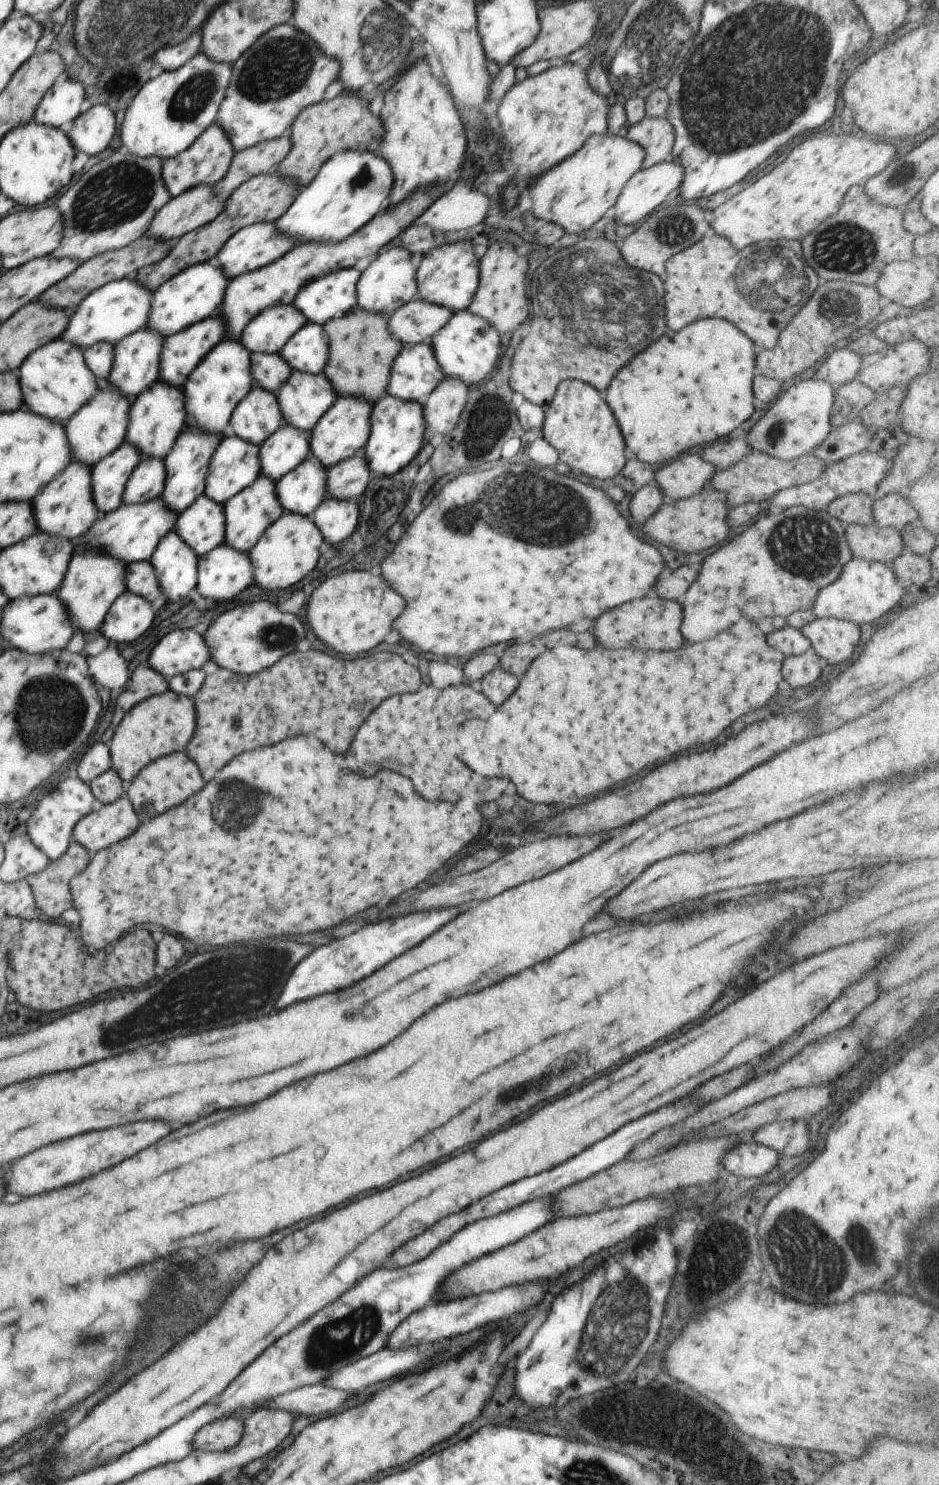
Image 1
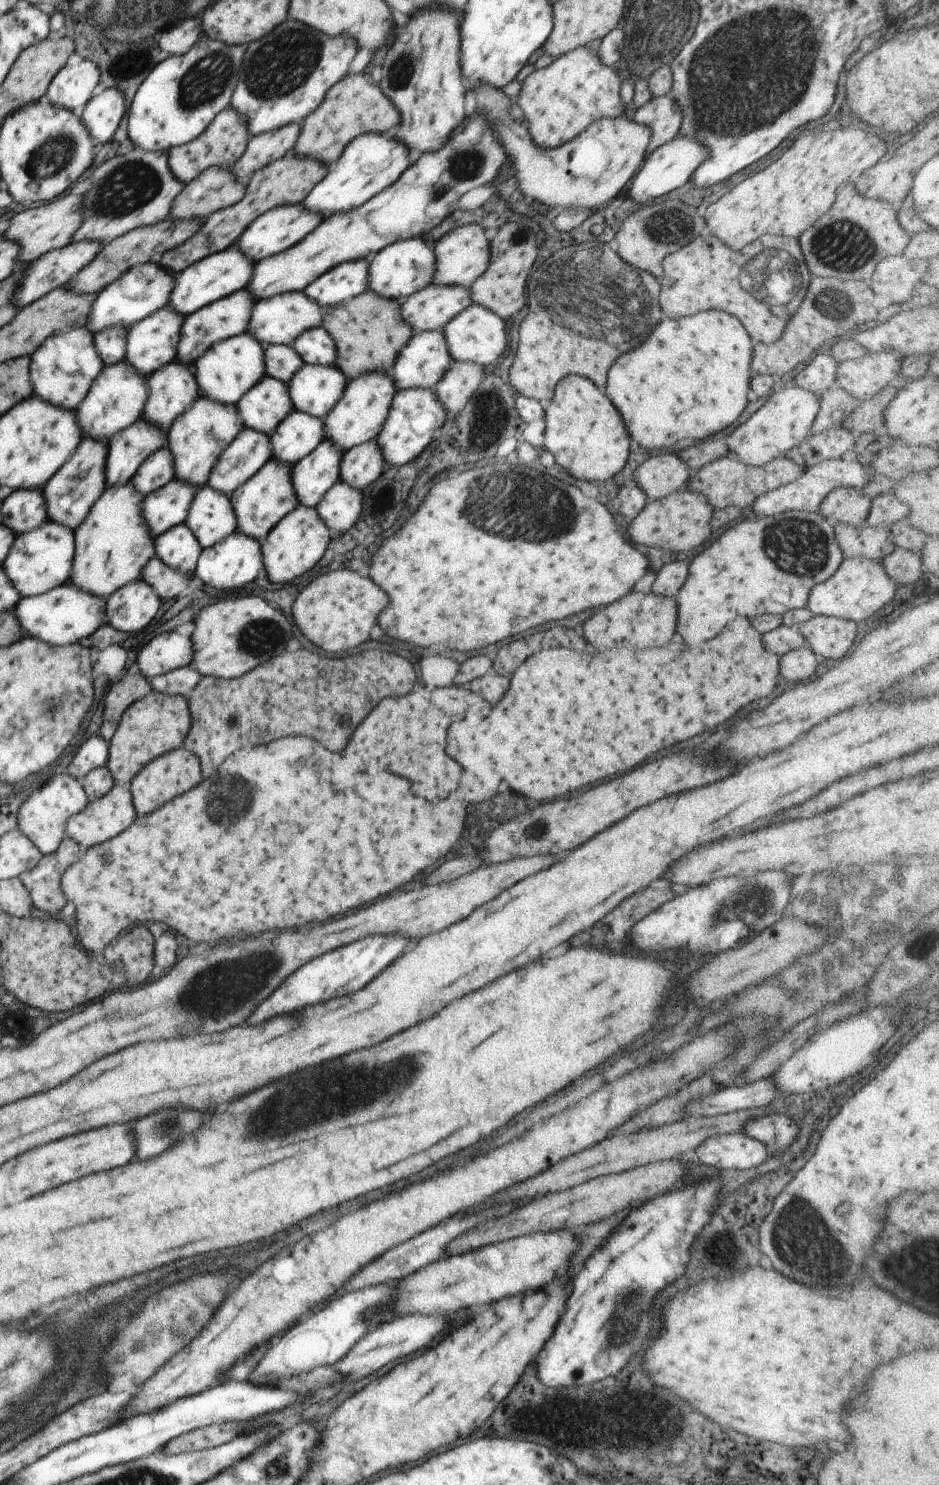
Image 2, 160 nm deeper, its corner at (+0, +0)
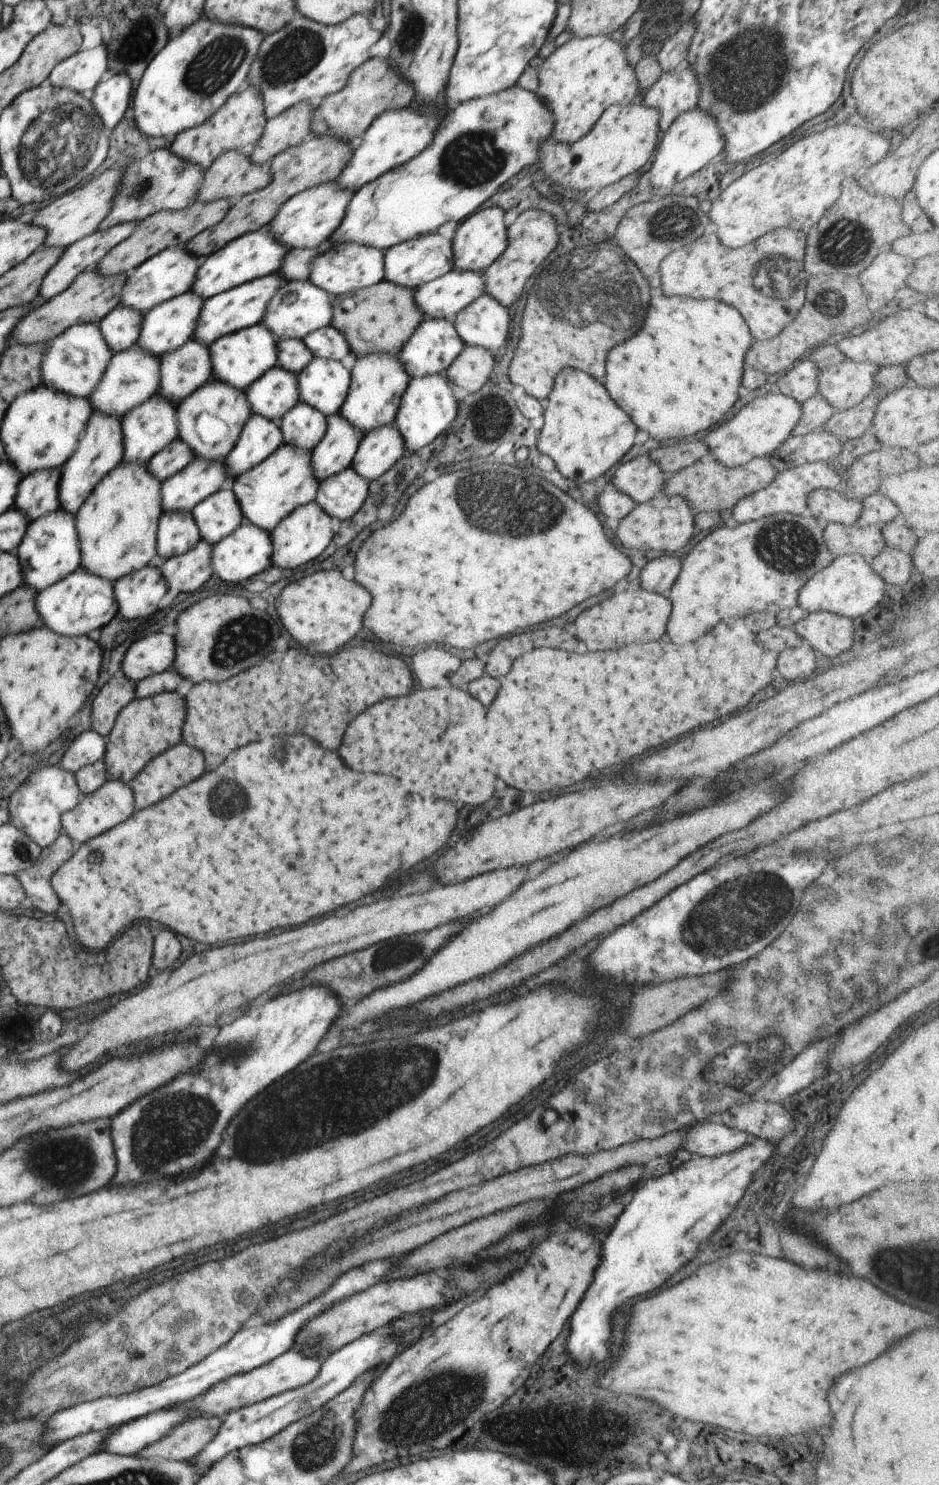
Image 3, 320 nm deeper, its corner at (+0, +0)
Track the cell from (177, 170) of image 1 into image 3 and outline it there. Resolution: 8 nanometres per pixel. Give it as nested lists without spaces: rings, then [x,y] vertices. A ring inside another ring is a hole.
[[[245,85],[239,93],[230,96],[226,100],[226,104],[214,116],[210,116],[204,124],[200,124],[196,128],[181,132],[168,145],[168,148],[178,158],[192,162],[205,171],[223,153],[230,152],[230,150],[246,156],[250,155],[250,152],[256,148],[262,132],[264,132],[266,122],[269,120],[266,120],[266,116],[264,116],[264,104],[262,104],[260,88]]]

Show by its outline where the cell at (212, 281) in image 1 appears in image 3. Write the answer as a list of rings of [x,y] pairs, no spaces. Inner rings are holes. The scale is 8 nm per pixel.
[[[268,227],[248,232],[248,234],[232,240],[224,248],[220,248],[217,252],[202,260],[200,268],[196,272],[196,280],[192,284],[191,291],[206,300],[242,284],[252,282],[252,280],[277,273],[278,268],[284,262],[284,256],[288,254],[288,250],[284,244],[280,244],[272,236]]]

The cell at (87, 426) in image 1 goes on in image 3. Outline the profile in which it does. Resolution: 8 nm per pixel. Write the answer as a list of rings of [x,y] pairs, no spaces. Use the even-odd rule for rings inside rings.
[[[137,344],[114,353],[100,384],[88,398],[93,412],[124,418],[132,409],[144,404],[150,396],[157,393],[160,386],[160,360],[161,358],[142,350]]]

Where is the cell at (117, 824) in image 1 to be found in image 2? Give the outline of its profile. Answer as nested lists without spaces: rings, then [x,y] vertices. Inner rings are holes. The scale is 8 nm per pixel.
[[[115,783],[104,796],[89,802],[83,811],[71,816],[66,821],[65,833],[70,839],[75,840],[82,850],[85,850],[120,834],[122,830],[126,830],[135,821],[136,817],[131,789],[126,790]]]

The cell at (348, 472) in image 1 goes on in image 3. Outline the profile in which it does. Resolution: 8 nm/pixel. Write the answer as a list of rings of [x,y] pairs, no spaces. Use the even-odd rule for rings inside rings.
[[[394,423],[364,435],[350,468],[368,482],[381,478],[408,451]]]

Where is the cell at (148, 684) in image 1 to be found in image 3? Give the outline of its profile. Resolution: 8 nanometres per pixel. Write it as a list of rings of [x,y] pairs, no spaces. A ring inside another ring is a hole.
[[[122,670],[116,672],[94,696],[91,728],[99,735],[108,736],[118,713],[135,698],[134,693],[135,683]]]

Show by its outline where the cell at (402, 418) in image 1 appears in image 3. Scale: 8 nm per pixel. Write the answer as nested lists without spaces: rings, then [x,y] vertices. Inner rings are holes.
[[[445,374],[411,379],[404,390],[393,421],[394,426],[398,428],[396,432],[400,432],[400,436],[404,438],[404,448],[407,451],[416,452],[416,450],[422,450],[428,444],[433,443],[454,422],[459,407],[460,402],[454,397],[452,384],[448,382]]]

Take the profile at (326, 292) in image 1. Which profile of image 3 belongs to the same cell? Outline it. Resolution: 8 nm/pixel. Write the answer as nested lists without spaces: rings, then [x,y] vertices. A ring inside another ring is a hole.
[[[338,244],[312,260],[310,282],[333,297],[348,295],[362,288],[372,287],[384,279],[384,253],[372,246],[362,244]]]

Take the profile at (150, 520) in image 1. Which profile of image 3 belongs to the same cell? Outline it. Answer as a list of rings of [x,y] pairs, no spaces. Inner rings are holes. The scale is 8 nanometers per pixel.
[[[195,458],[181,472],[161,482],[161,508],[164,511],[191,511],[199,502],[208,498],[220,488],[229,485],[231,482],[226,470],[224,459],[204,460]]]

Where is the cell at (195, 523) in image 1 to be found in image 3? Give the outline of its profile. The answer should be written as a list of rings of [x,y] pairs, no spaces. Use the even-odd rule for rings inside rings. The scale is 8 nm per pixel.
[[[229,485],[199,502],[191,513],[201,538],[213,545],[234,532],[245,520],[236,495]]]

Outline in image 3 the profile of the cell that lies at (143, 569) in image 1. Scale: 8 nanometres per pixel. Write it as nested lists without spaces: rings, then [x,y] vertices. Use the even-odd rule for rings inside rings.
[[[201,538],[188,552],[158,560],[169,588],[192,592],[208,582],[213,575],[213,548],[213,544]]]

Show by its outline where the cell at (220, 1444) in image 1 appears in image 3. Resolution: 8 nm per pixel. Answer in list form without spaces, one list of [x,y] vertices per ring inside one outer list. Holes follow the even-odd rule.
[[[190,1417],[169,1430],[164,1436],[161,1436],[155,1443],[146,1445],[140,1449],[137,1454],[139,1458],[155,1458],[159,1460],[192,1460],[198,1456],[198,1453],[216,1436],[220,1425],[225,1417]]]

